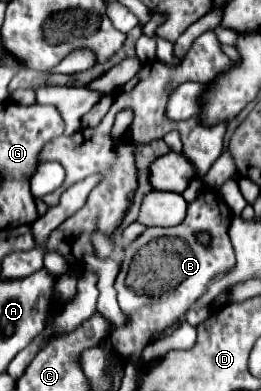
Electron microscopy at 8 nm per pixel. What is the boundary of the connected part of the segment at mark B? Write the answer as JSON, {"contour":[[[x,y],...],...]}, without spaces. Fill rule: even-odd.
{"contour":[[[203,191],[187,207],[187,217],[177,227],[149,227],[131,247],[125,249],[125,259],[115,281],[117,301],[127,321],[111,331],[111,347],[129,363],[139,361],[143,349],[175,325],[177,317],[183,317],[189,307],[205,293],[207,285],[233,267],[233,245],[227,235],[227,227],[233,215],[231,209],[211,191]],[[195,231],[207,231],[211,235],[209,247],[201,247],[195,239]],[[153,289],[159,289],[155,295]]]}

